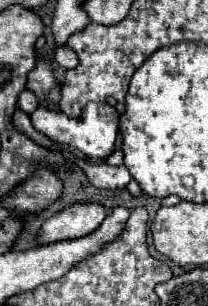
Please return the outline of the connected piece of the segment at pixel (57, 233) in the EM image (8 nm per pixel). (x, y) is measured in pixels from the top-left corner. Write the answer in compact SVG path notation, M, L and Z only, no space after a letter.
M71 204L43 222L39 230L39 242L51 244L87 236L101 226L105 216L107 214L101 204Z

